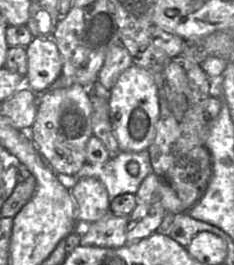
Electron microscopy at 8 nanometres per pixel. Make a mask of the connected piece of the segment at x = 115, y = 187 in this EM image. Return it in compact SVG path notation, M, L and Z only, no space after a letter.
M148 149L138 152L120 152L116 158L109 159L102 164L85 163L71 177L70 183L64 183L64 185L71 189L73 182L78 179L95 177L105 185L111 201L122 194L136 195L140 184L152 171Z

